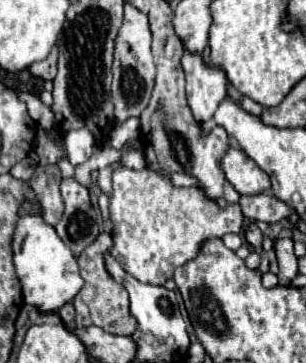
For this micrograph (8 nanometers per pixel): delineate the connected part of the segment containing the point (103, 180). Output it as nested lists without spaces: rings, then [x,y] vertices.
[[[116,163],[116,165],[112,165],[112,167],[106,167],[106,169],[100,169],[100,171],[98,171],[98,187],[100,187],[100,191],[102,191],[104,195],[110,195],[110,189],[112,189],[110,175],[112,175],[112,169],[118,167],[118,165],[122,165],[122,163]]]

